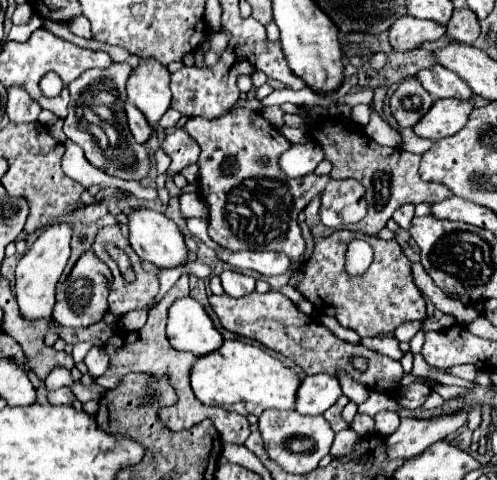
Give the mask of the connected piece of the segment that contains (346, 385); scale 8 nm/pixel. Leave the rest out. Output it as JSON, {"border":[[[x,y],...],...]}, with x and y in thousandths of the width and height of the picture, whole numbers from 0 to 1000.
{"border":[[[680,773],[680,790],[684,790],[684,802],[688,802],[688,815],[692,815],[692,823],[704,831],[704,835],[712,835],[716,844],[724,844],[724,840],[732,840],[736,831],[740,831],[740,823],[744,823],[744,815],[728,802],[728,798],[712,798],[692,773]]]}

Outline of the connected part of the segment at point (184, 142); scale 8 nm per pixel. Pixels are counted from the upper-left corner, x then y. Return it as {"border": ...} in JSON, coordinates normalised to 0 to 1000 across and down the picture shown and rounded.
{"border":[[[350,269],[346,277],[338,277],[334,290],[326,294],[326,310],[346,331],[346,340],[338,348],[342,369],[358,365],[370,348],[394,340],[402,327],[402,306],[366,269]]]}

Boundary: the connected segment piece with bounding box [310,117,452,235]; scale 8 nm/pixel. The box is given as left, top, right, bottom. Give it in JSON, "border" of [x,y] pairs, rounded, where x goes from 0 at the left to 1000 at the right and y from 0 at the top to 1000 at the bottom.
{"border":[[[640,244],[628,252],[624,265],[624,290],[652,315],[652,327],[668,340],[668,369],[696,373],[712,369],[736,390],[740,402],[740,444],[724,465],[704,469],[704,481],[724,481],[732,490],[761,490],[789,444],[813,427],[813,423],[841,423],[893,419],[909,410],[909,398],[897,394],[889,381],[853,377],[841,365],[845,323],[821,319],[805,306],[773,306],[761,302],[753,290],[744,290],[732,277],[732,265],[716,260],[712,252],[688,252],[688,248],[664,248],[664,244]]]}

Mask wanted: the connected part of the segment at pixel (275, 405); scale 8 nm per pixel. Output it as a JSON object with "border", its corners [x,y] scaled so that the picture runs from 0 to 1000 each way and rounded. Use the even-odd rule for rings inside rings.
{"border":[[[463,706],[451,710],[443,727],[394,744],[382,773],[382,802],[394,831],[410,844],[435,844],[483,865],[523,865],[531,852],[592,852],[596,802],[604,802],[604,790],[584,765],[523,723]]]}

